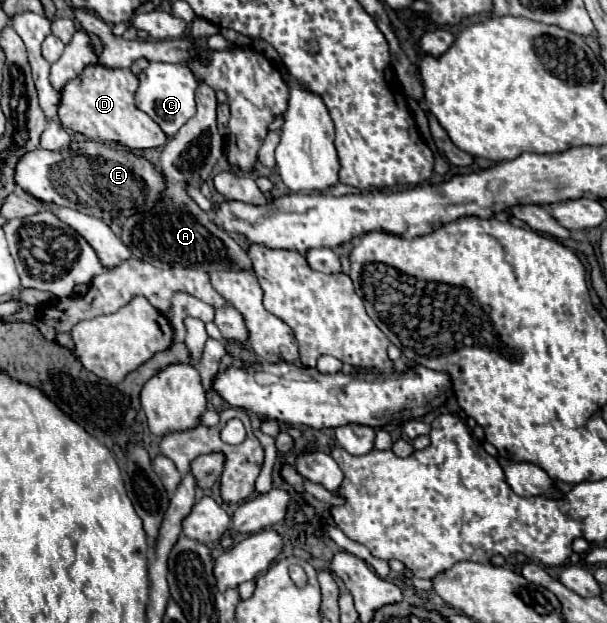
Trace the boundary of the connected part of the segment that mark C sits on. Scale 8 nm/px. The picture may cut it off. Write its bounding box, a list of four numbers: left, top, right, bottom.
[135,63,197,137]

